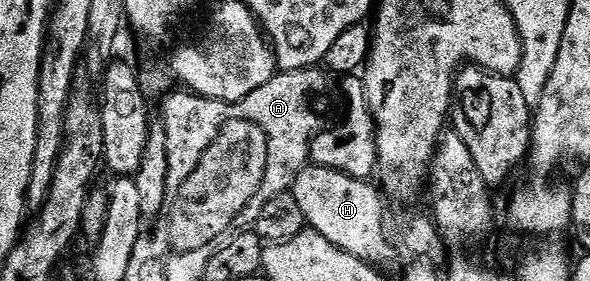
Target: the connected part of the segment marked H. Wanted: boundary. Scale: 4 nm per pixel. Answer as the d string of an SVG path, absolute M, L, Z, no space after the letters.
M307 165L293 182L291 199L303 209L306 224L332 245L372 265L380 265L392 257L393 243L385 224L387 199L372 182L347 177L347 173L335 169Z

